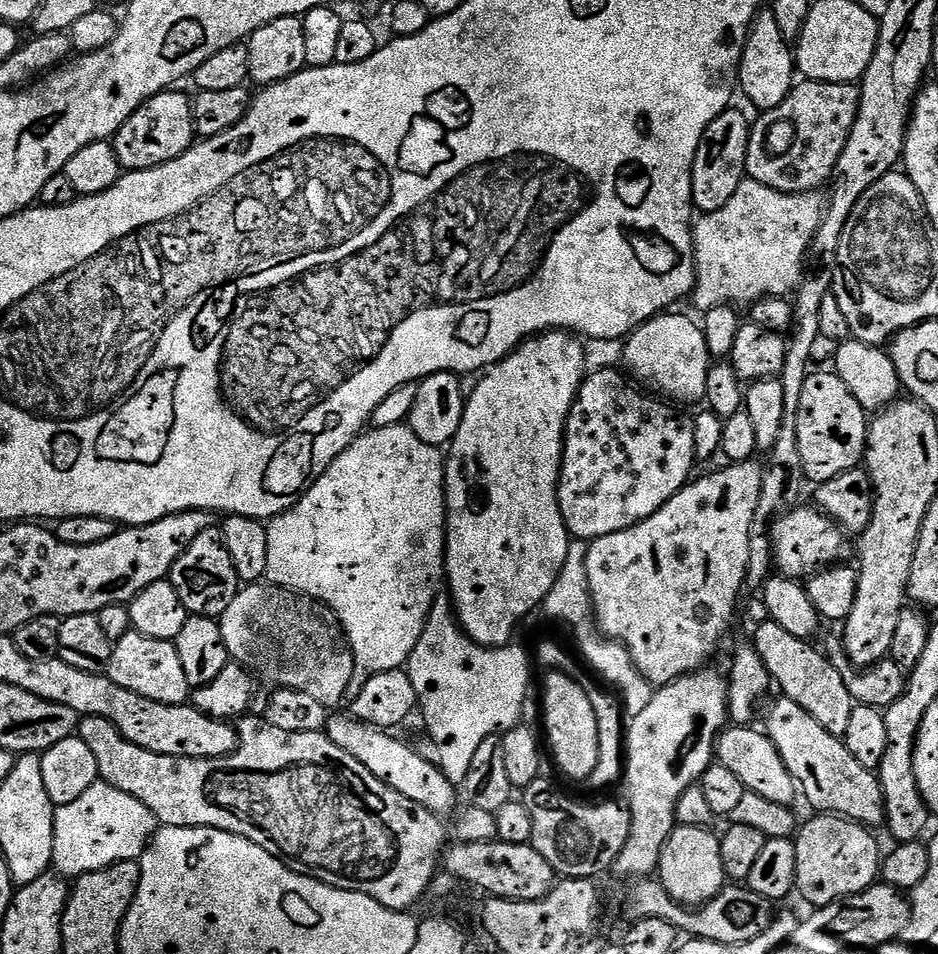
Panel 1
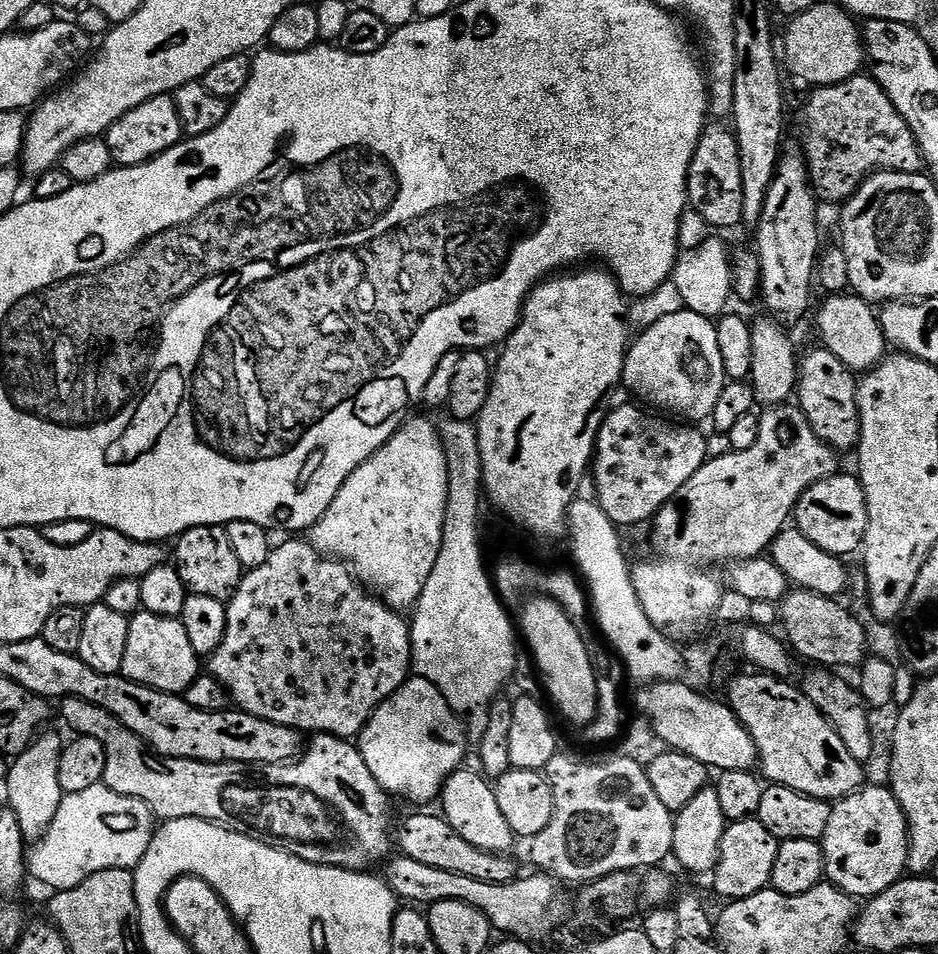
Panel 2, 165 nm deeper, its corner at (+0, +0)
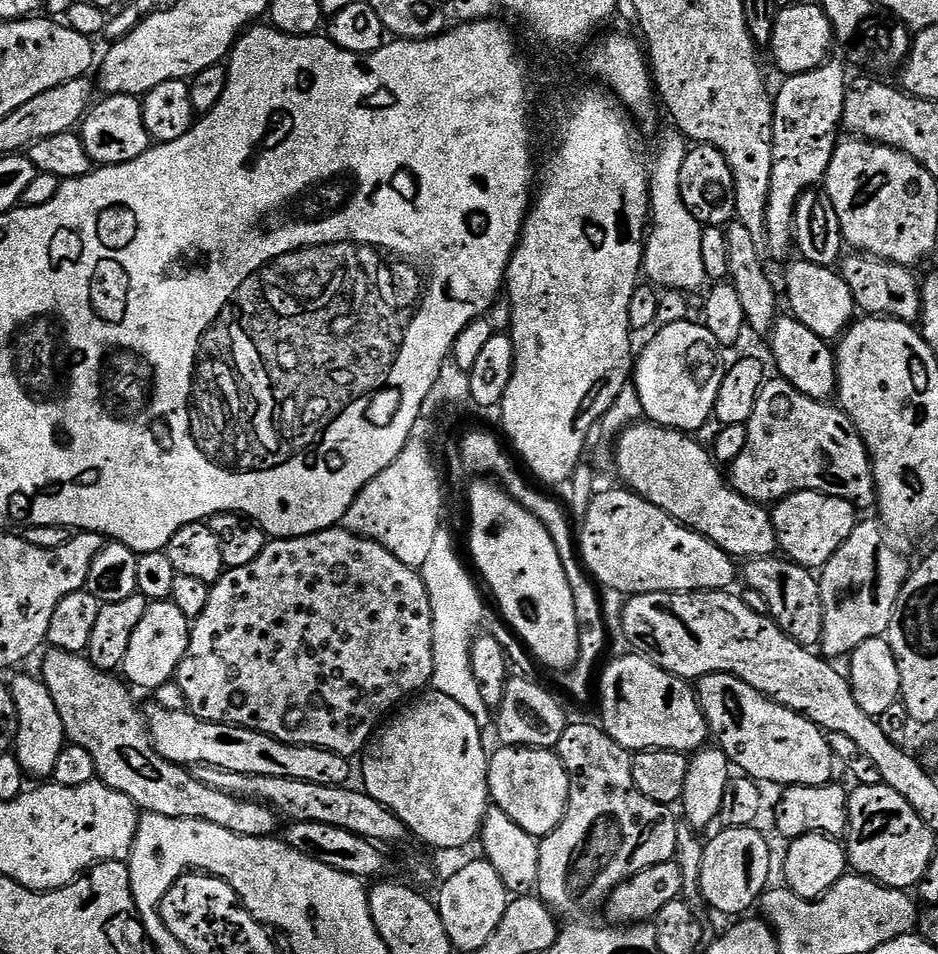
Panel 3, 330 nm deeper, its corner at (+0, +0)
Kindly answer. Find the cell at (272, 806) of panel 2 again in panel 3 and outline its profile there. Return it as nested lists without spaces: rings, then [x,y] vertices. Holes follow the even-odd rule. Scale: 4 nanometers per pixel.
[[[49,647],[47,651],[43,653],[44,665],[38,669],[39,675],[50,690],[54,704],[58,706],[58,714],[62,714],[65,737],[71,743],[90,750],[96,762],[97,777],[102,783],[126,794],[134,801],[137,808],[145,813],[153,812],[159,816],[169,816],[179,820],[205,820],[214,826],[222,826],[234,834],[243,836],[271,837],[275,833],[272,831],[276,828],[278,816],[267,804],[252,798],[231,796],[222,790],[215,789],[214,786],[202,782],[187,767],[170,763],[156,749],[145,713],[143,711],[140,713],[140,708],[132,697],[133,689],[119,675],[95,668],[87,655],[79,652],[67,652],[54,647]]]

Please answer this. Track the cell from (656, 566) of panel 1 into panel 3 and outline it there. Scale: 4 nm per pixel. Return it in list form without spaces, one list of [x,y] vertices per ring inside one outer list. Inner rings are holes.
[[[775,379],[765,383],[754,406],[754,414],[748,419],[746,446],[730,465],[732,487],[748,500],[765,506],[795,492],[821,492],[848,500],[860,510],[873,507],[876,504],[876,475],[872,472],[872,458],[848,413],[835,403],[815,400],[802,394],[789,380]]]

